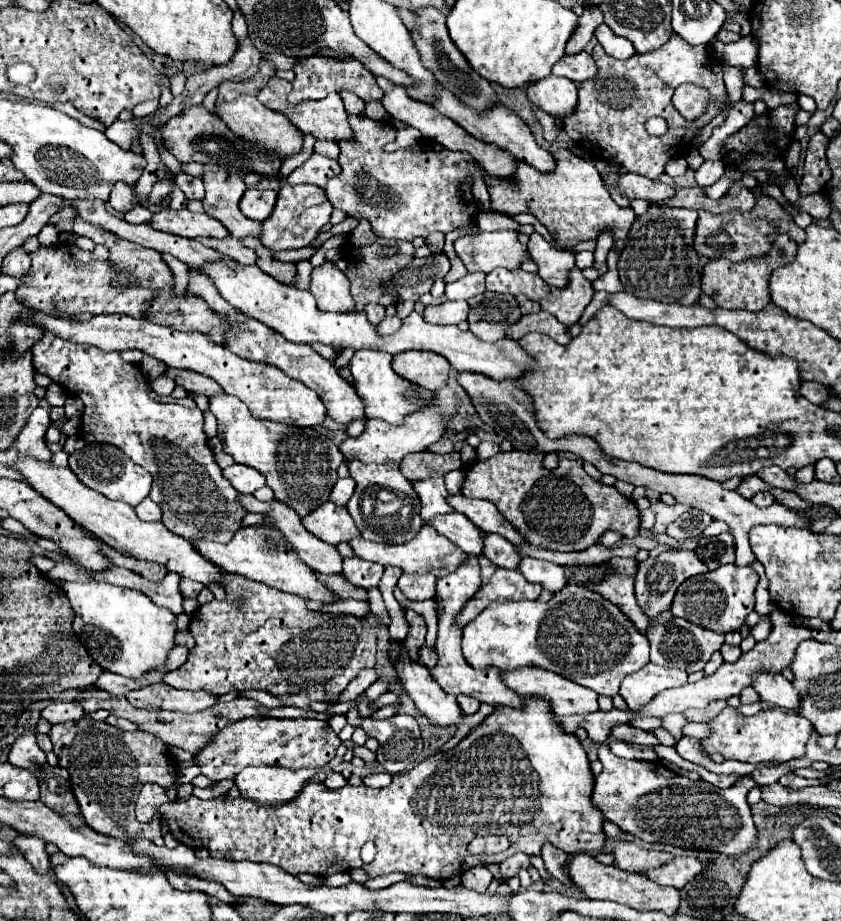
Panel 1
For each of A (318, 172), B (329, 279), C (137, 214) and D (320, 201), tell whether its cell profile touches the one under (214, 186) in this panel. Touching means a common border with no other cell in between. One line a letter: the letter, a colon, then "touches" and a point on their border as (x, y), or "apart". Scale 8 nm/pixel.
A: apart
B: apart
C: apart
D: touches (261, 230)

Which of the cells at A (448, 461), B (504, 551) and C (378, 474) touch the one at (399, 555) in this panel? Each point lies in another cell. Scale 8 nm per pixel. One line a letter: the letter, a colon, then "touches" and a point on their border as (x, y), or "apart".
A: apart
B: apart
C: touches (390, 542)

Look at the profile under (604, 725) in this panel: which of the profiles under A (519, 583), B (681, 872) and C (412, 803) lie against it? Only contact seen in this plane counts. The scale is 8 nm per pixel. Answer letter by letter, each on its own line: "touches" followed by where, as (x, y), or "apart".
A: apart
B: apart
C: touches (562, 728)

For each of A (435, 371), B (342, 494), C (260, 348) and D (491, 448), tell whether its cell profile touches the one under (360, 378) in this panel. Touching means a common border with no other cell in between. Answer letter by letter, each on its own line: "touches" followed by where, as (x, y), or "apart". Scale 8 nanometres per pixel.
A: touches (406, 378)
B: apart
C: touches (359, 398)
D: apart

